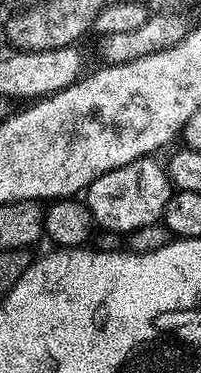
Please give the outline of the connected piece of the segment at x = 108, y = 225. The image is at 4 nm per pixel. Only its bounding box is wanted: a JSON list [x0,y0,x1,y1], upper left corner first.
[86,156,173,234]

